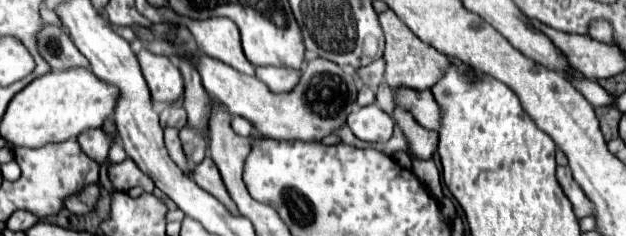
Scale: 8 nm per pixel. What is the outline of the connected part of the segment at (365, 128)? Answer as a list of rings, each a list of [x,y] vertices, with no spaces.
[[[375,104],[355,108],[347,118],[347,126],[359,140],[365,142],[387,142],[393,134],[393,118]]]

